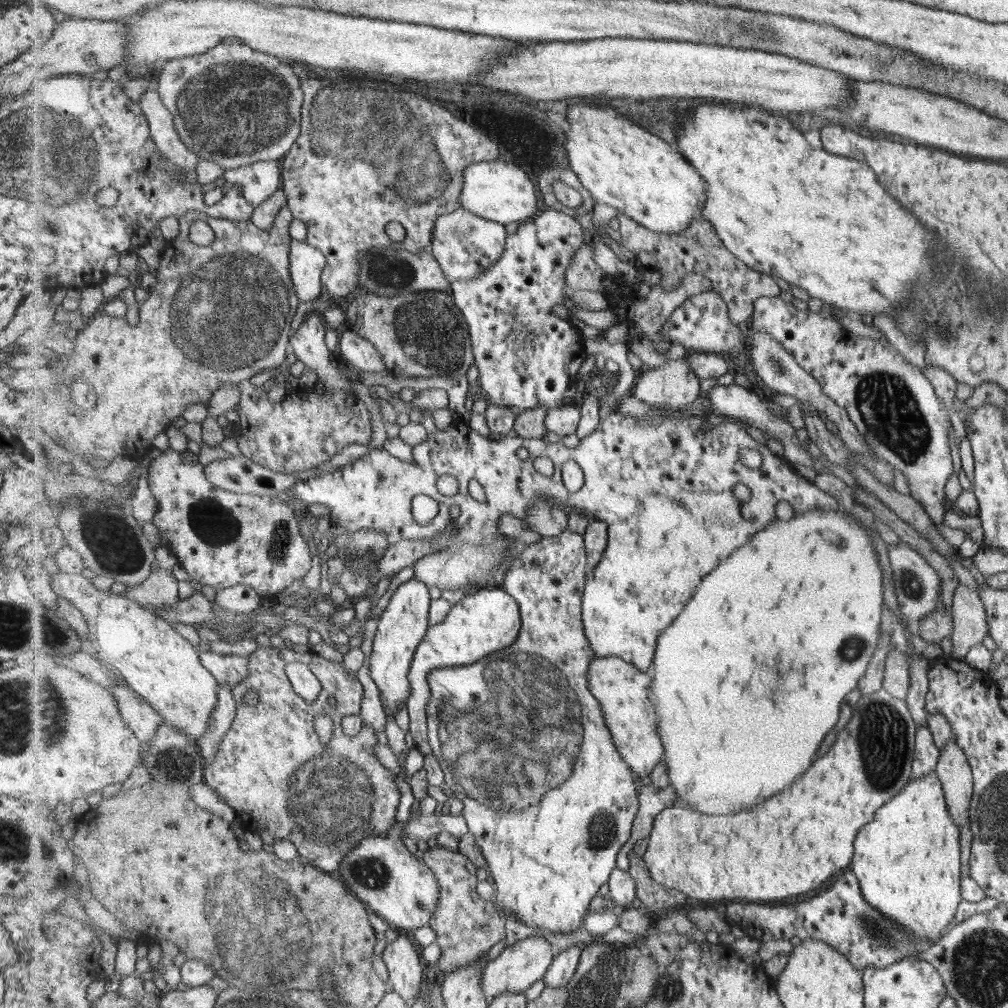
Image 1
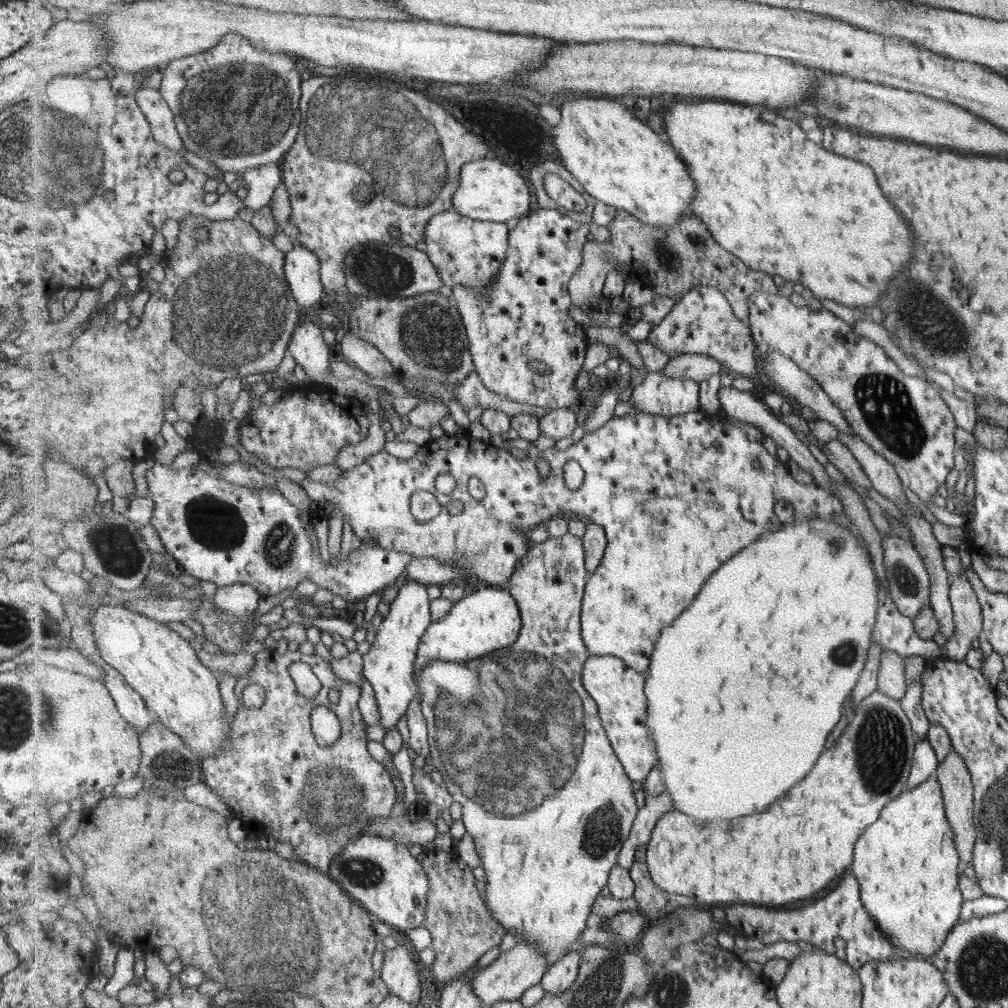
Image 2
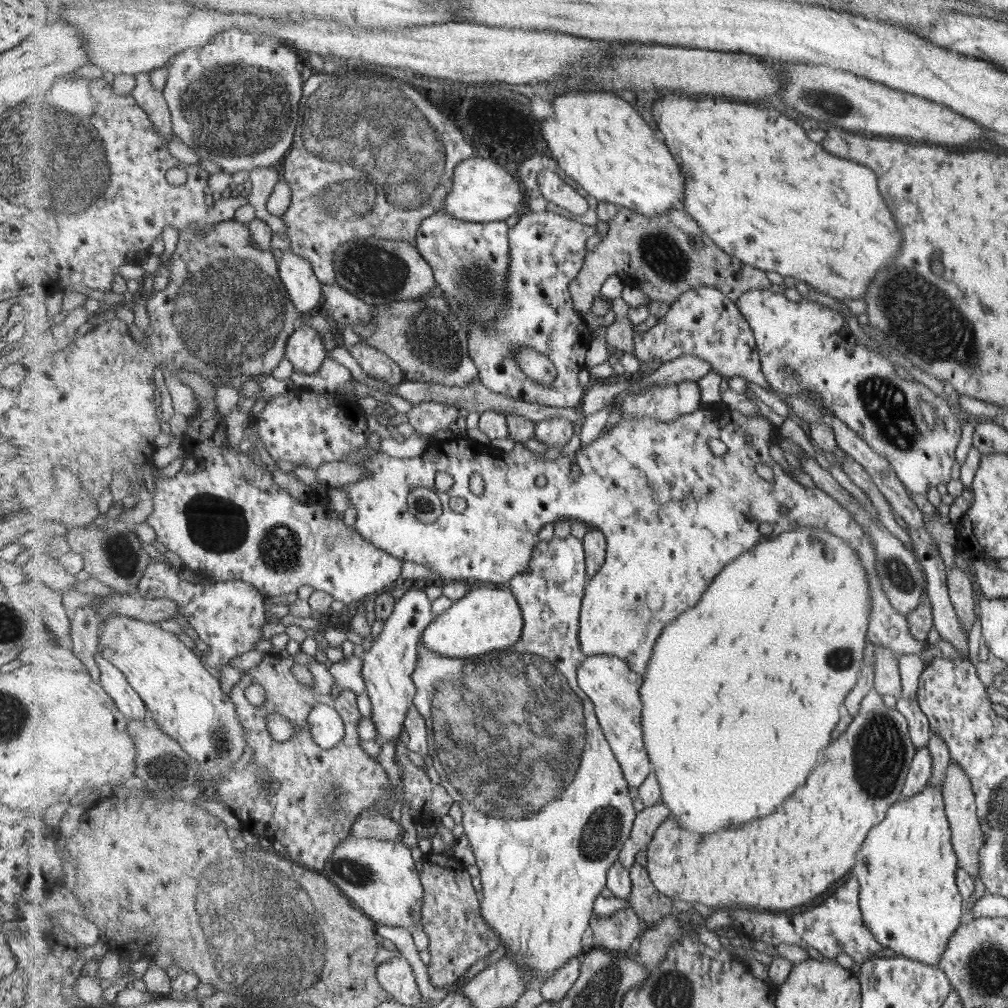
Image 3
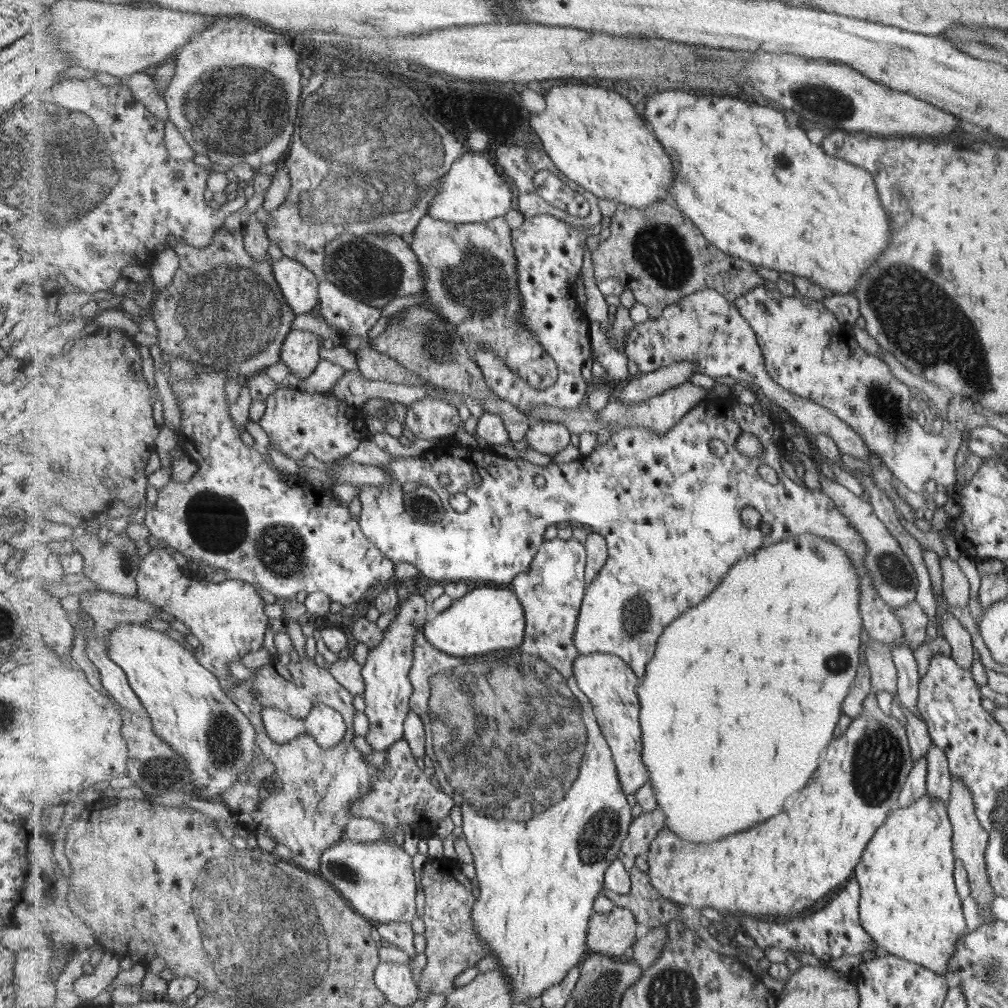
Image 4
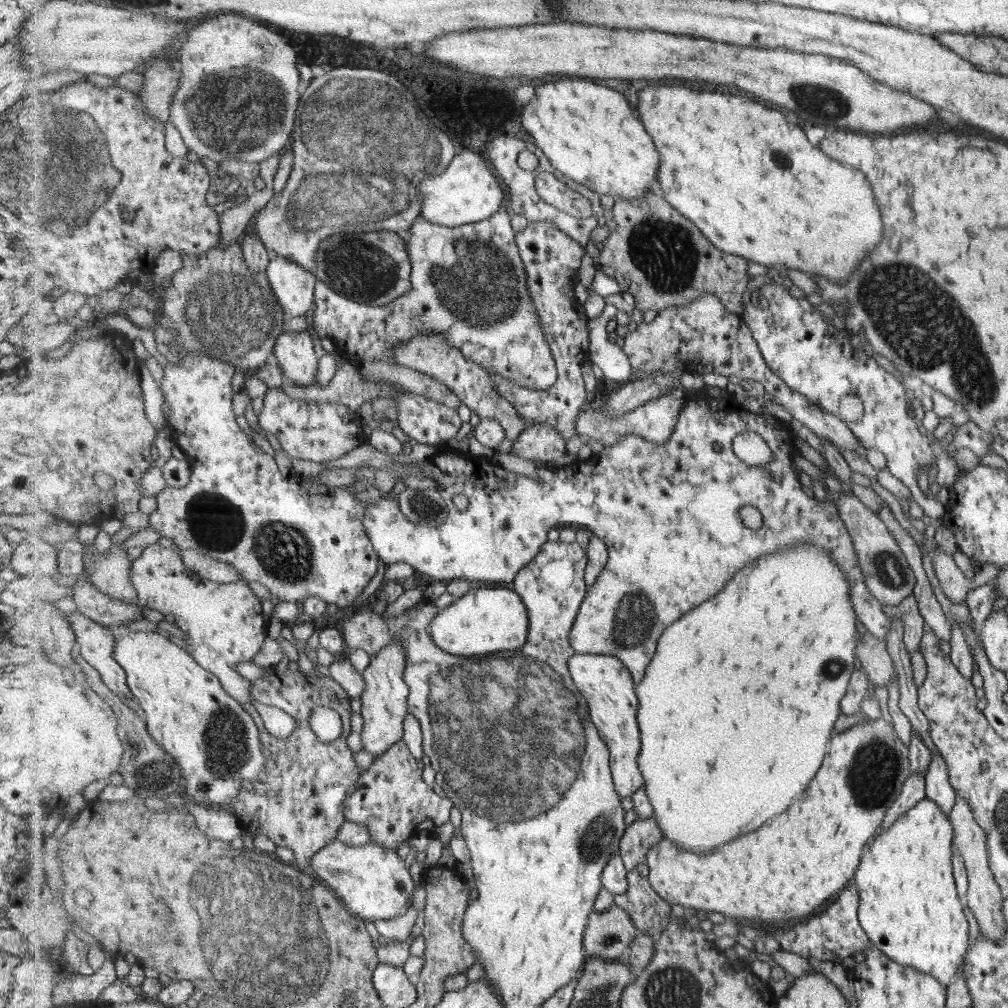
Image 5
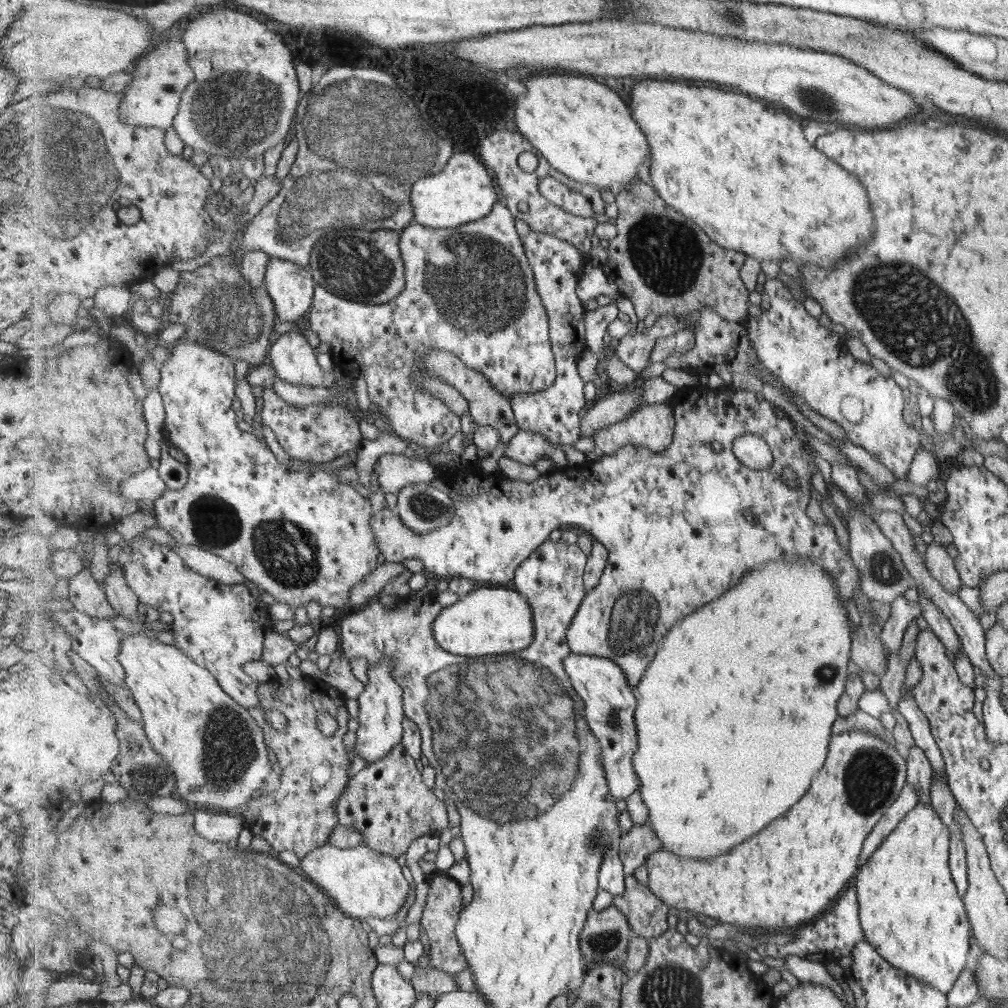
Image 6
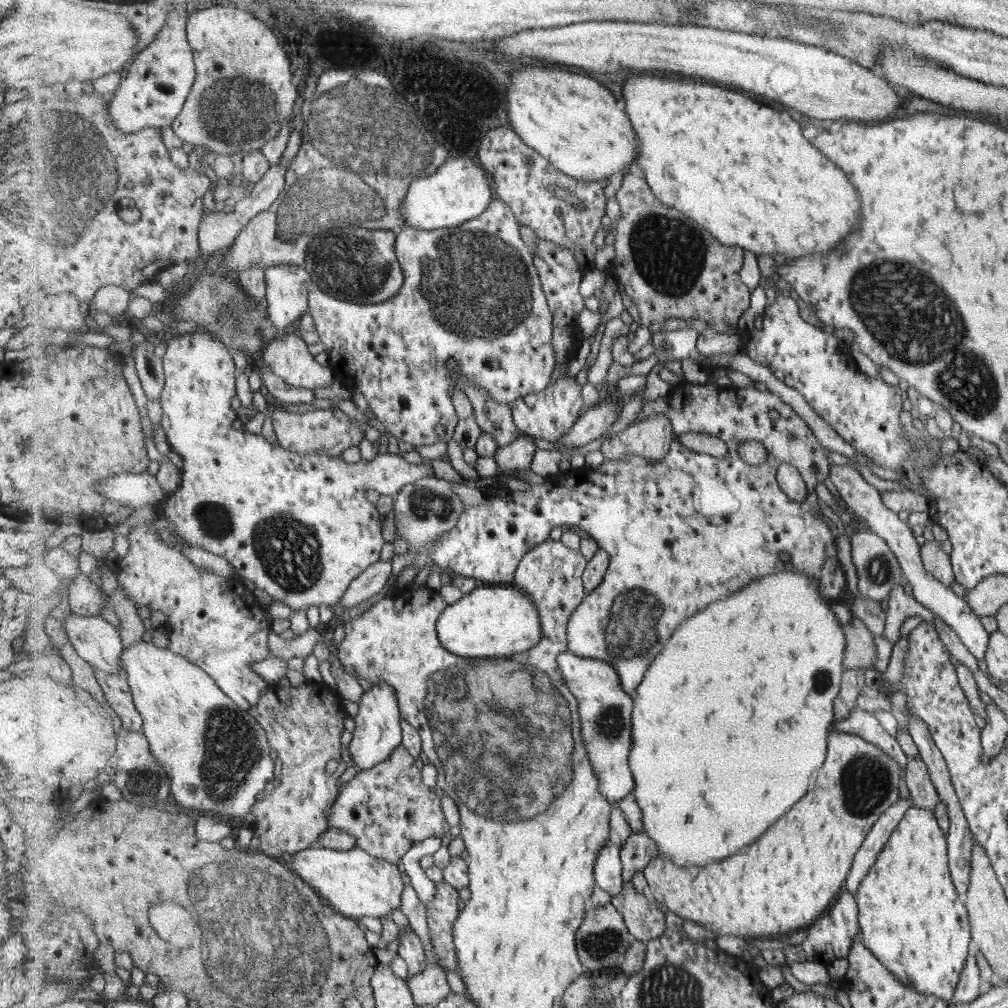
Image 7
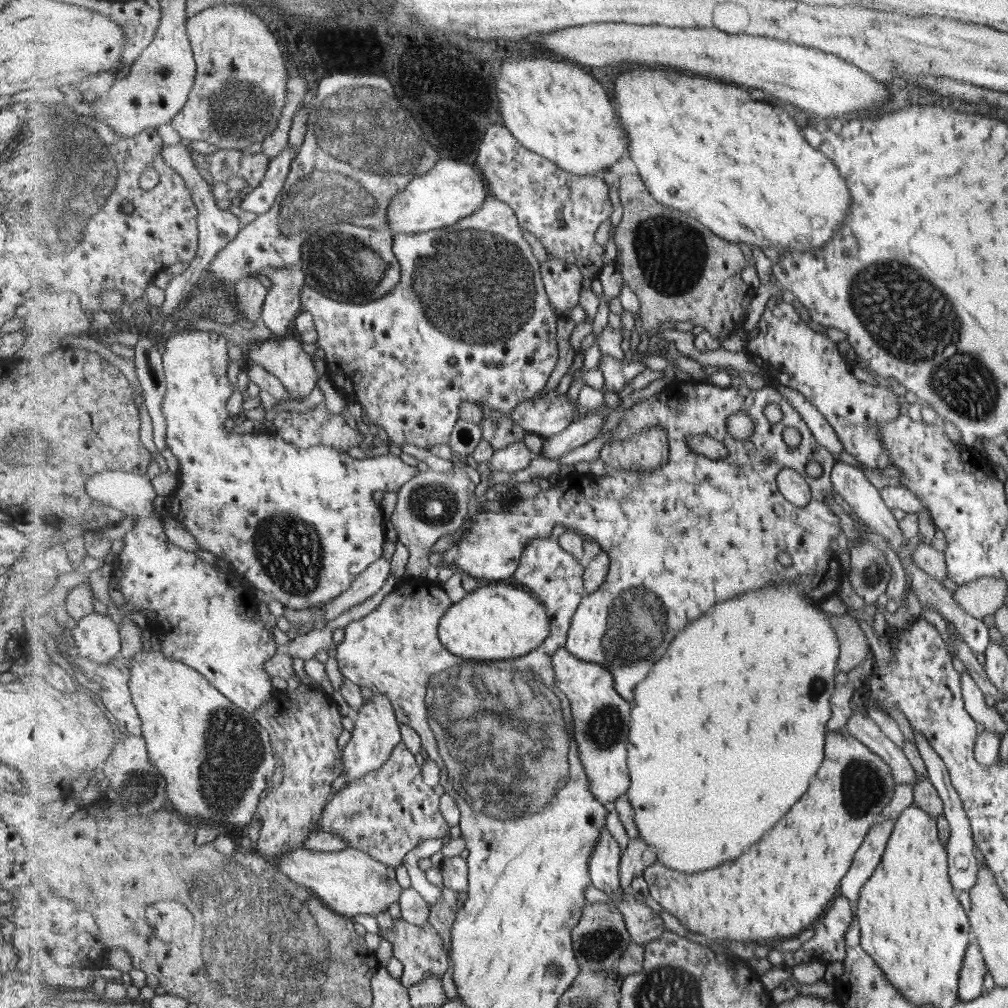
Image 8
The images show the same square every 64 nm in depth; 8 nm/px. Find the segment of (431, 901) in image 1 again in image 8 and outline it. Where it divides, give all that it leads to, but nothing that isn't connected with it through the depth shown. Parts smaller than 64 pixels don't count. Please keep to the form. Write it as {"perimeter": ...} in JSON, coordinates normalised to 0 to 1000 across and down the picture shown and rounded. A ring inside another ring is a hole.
{"perimeter":[[[348,840],[334,845],[295,841],[271,850],[271,853],[291,875],[305,879],[305,883],[312,884],[328,902],[348,911],[354,907],[374,908],[386,903],[388,897],[396,897],[401,883],[394,875],[392,860],[376,855],[364,844]]]}

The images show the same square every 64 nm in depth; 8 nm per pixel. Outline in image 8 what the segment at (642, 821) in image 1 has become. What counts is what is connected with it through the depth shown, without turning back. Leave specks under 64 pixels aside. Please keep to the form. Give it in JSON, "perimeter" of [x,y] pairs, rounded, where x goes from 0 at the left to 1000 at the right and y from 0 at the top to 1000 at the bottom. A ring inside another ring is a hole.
{"perimeter":[[[626,831],[622,841],[617,845],[616,852],[616,879],[622,883],[627,875],[639,867],[644,859],[653,853],[652,845],[644,835],[634,831]]]}

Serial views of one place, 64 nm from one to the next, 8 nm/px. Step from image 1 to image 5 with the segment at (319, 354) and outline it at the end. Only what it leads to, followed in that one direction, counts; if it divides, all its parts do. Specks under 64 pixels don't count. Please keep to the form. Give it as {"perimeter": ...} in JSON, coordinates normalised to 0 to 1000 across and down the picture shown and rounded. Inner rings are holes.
{"perimeter":[[[309,327],[284,328],[273,342],[273,352],[284,379],[298,384],[313,382],[316,373],[317,354],[313,349]]]}

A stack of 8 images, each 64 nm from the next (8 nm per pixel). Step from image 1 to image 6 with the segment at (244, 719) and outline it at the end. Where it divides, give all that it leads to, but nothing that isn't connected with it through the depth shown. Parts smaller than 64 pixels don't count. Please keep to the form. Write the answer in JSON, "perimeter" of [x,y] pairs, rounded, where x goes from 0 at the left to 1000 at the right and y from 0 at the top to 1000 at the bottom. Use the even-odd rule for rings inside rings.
{"perimeter":[[[309,671],[300,674],[291,675],[287,673],[284,677],[271,673],[267,677],[258,677],[257,679],[258,700],[265,704],[279,704],[287,719],[285,723],[273,723],[269,716],[263,712],[262,704],[251,702],[248,707],[253,711],[256,719],[263,724],[264,738],[270,744],[276,758],[280,762],[279,781],[271,787],[256,787],[249,792],[249,796],[245,800],[241,800],[238,806],[243,813],[243,819],[250,825],[252,830],[259,830],[271,841],[271,845],[281,845],[281,843],[290,843],[292,847],[301,852],[303,848],[309,844],[320,840],[327,834],[328,827],[332,825],[332,821],[336,819],[336,793],[340,791],[340,787],[344,784],[344,779],[348,776],[348,771],[344,770],[346,760],[348,760],[348,751],[346,744],[340,739],[340,732],[346,724],[344,716],[346,716],[346,704],[344,704],[344,691],[335,685],[334,682],[318,677]],[[316,706],[328,706],[334,716],[336,723],[332,725],[332,730],[324,731],[319,728],[316,723]]]}

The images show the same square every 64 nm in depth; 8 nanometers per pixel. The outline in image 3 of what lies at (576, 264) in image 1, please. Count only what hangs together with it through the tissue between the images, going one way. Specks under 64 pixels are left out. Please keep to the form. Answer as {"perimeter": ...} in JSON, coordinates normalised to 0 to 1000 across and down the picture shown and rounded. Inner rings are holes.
{"perimeter":[[[677,205],[654,216],[642,216],[630,208],[615,206],[612,214],[604,219],[602,232],[603,235],[582,252],[576,270],[565,281],[570,304],[576,312],[588,306],[590,294],[596,292],[600,279],[608,273],[614,273],[620,284],[641,292],[644,296],[642,303],[652,298],[667,303],[677,292],[697,284],[709,285],[731,300],[745,288],[763,287],[765,284],[758,268],[711,244]]]}

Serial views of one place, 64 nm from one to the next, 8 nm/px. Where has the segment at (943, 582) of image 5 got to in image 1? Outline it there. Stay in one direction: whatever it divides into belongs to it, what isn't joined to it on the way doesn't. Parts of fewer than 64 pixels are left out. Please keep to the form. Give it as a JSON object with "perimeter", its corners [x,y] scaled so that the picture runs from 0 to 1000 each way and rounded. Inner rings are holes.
{"perimeter":[[[950,579],[943,591],[943,651],[955,655],[963,641],[979,630],[978,608],[967,585]]]}

